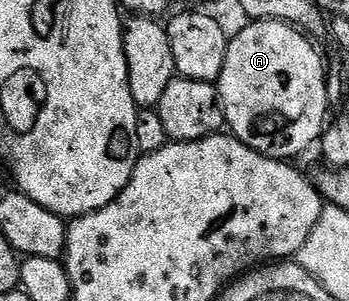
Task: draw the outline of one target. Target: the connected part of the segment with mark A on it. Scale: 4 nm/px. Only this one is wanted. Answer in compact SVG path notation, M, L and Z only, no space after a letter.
M252 20L239 34L232 36L225 51L225 67L217 82L219 103L223 107L226 128L250 149L278 161L290 162L291 157L314 146L322 137L329 121L326 95L328 66L315 50L316 42L306 32L284 21Z

